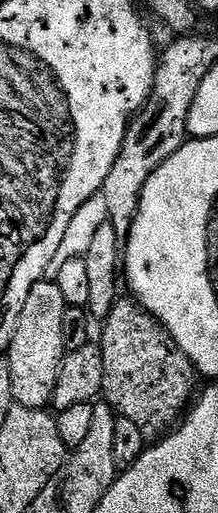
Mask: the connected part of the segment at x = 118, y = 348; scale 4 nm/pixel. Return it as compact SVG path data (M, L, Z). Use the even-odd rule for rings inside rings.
M119 299L114 304L114 310L104 319L106 325L102 329L102 354L104 355L104 387L102 397L105 404L114 410L115 414L132 419L136 427L146 436L147 442L157 443L171 432L181 422L196 397L194 377L196 370L193 363L180 351L180 343L172 339L172 335L162 326L152 314L147 313L137 300Z

